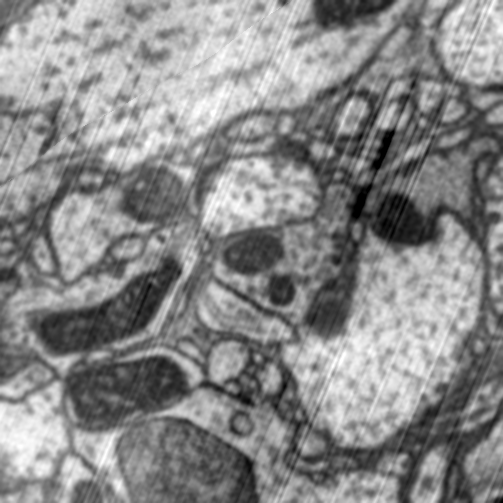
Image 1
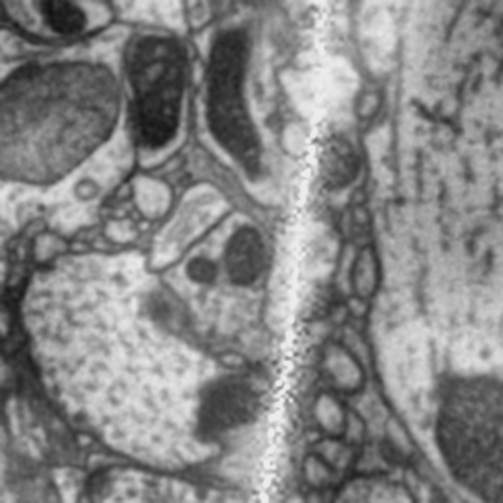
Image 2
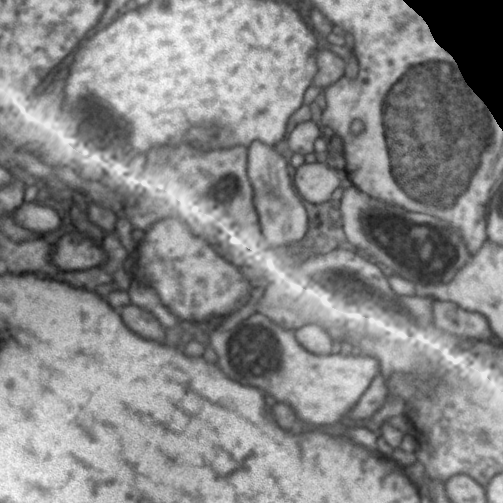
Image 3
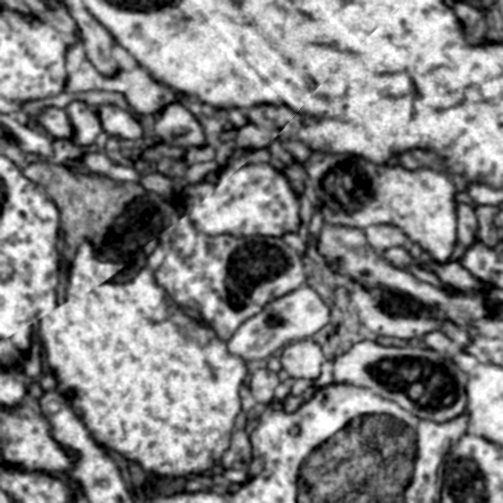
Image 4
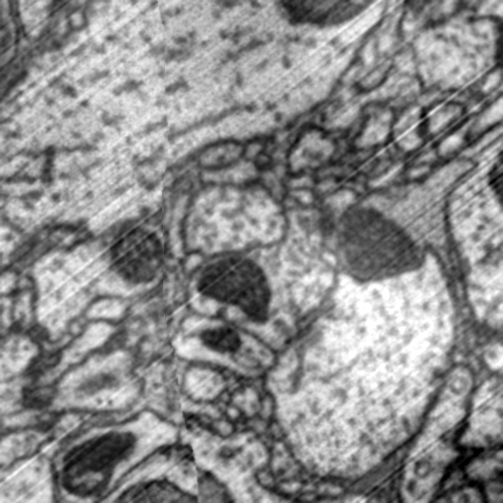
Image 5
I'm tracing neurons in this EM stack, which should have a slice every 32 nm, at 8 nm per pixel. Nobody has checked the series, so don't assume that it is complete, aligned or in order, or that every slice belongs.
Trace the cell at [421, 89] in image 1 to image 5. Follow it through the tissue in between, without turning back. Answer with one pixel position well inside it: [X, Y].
[409, 137]

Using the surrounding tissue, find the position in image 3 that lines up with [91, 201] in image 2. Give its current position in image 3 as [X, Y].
[344, 127]

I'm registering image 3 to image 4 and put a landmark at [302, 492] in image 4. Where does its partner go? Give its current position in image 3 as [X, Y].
[403, 83]

